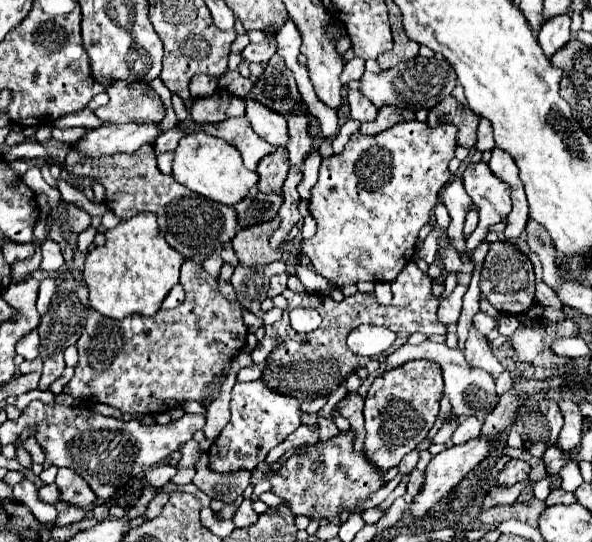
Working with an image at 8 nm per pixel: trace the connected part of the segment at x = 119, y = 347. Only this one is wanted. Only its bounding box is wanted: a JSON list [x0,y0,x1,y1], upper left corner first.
[64,260,246,414]

